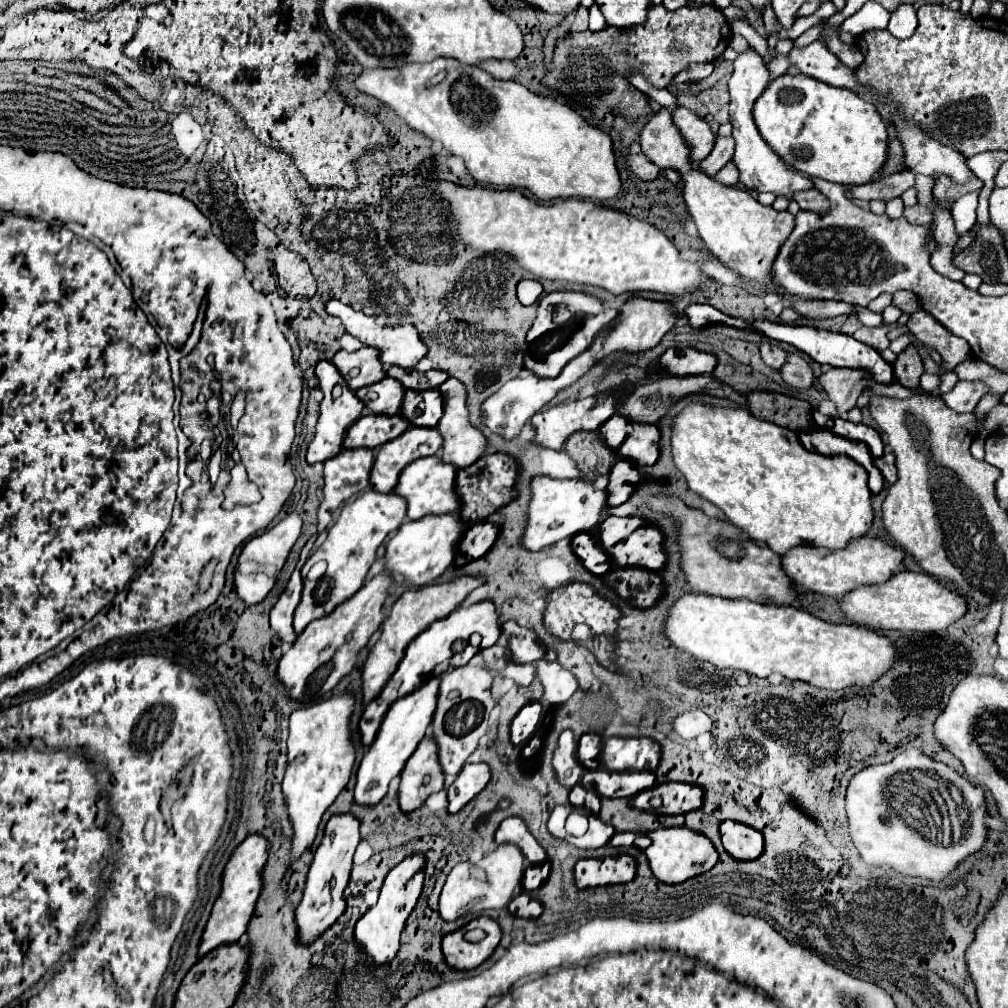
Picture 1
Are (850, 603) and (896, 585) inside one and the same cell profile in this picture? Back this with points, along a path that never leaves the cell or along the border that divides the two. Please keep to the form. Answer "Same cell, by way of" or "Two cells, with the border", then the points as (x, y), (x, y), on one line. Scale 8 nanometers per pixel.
Same cell, by way of (873, 592)

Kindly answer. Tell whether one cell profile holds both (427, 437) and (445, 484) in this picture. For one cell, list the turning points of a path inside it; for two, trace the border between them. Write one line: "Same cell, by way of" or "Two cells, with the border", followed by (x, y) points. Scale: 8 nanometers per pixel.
Two cells, with the border (393, 491), (405, 466), (419, 458), (439, 455)

